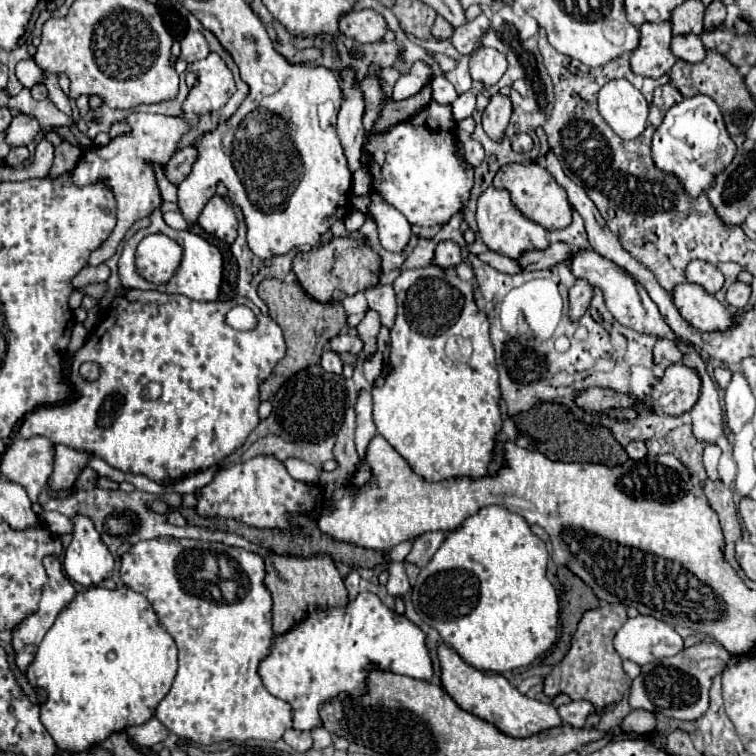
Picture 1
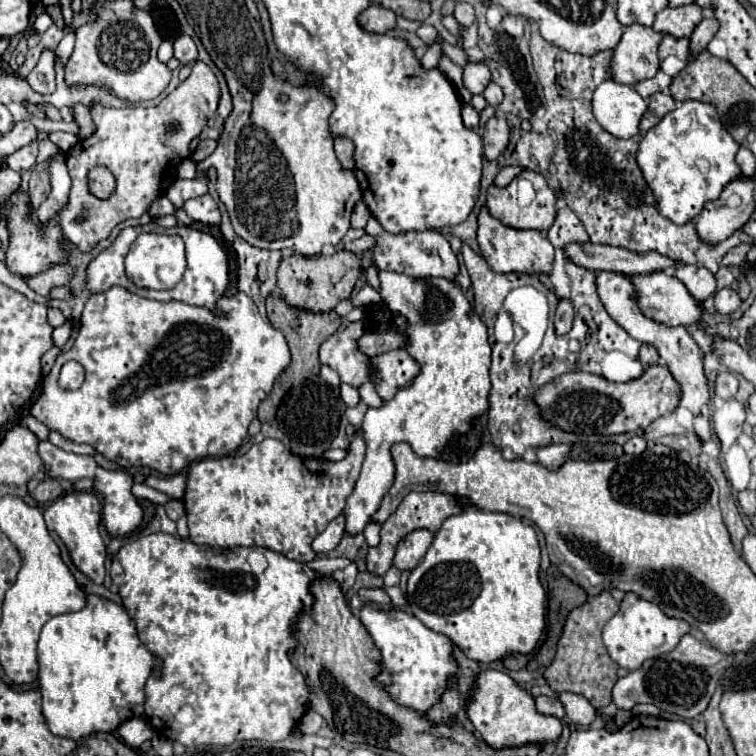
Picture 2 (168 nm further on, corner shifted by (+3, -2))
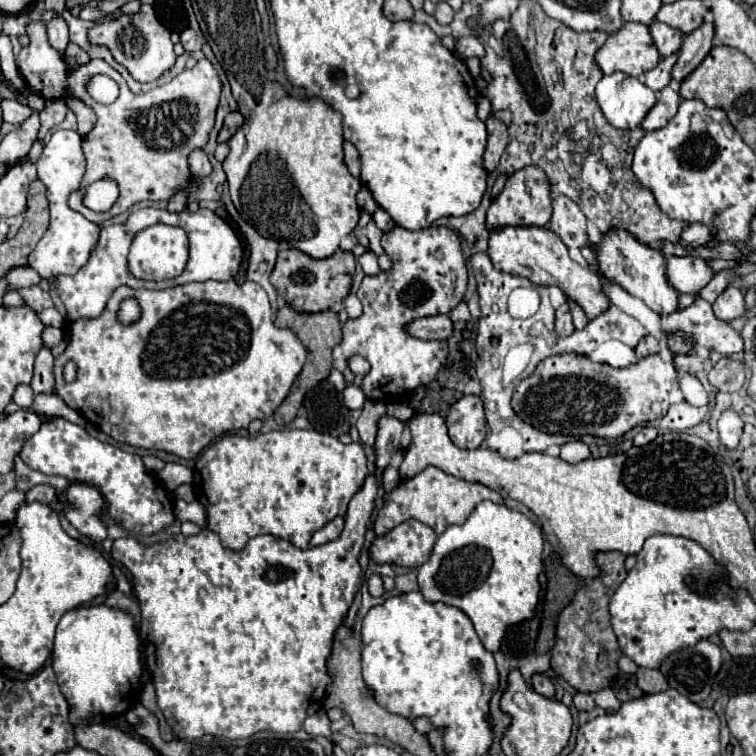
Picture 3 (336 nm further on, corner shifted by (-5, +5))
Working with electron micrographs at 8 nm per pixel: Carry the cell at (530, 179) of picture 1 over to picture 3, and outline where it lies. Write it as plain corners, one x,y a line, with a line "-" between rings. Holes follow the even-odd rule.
530,165
516,173
512,173
502,189
502,193
492,201
488,213
486,213
486,225
488,231
502,229
502,227
546,227
552,217
552,197
550,197
550,185
542,169

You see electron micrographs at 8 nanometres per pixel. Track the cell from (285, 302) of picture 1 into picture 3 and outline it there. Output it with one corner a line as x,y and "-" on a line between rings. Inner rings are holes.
284,305
278,315
276,315
276,327
288,327
296,333
296,337
302,341
304,349
308,351
308,359
306,359
306,365
302,369
302,373
298,375
296,383
292,385
292,391
290,395
282,401
282,405
276,409
274,413
274,419
278,425
288,425
290,421
296,419
296,413
298,409
302,407
302,401
304,401
304,395
316,387
320,381
324,381
330,371
332,371
332,349
334,345
338,345
342,341
342,331
340,331
340,321
338,321
338,315
334,311
322,311
322,313
298,313
294,309
290,309
288,305

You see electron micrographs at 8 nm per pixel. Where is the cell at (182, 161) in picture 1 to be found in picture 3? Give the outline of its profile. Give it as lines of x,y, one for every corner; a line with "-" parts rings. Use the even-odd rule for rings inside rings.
232,111
232,113
224,119
224,127
222,127
220,135
218,135
218,143
228,141
228,139
236,133
236,129
238,129
242,123
244,123
244,115
242,115
240,111

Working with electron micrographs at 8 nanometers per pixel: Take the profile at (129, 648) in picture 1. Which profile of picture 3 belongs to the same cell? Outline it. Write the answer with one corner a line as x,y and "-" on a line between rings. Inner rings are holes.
106,605
76,607
58,623
52,669
62,695
70,705
70,721
88,723
92,715
114,715
128,711
140,693
140,639
132,617

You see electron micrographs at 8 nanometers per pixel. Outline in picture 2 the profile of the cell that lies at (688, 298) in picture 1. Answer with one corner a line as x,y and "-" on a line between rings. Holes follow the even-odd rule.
654,272
634,276
640,310
666,326
692,326
700,322
700,302
674,276

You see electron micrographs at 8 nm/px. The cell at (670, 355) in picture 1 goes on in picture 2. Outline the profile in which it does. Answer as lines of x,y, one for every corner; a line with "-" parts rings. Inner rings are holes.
642,344
642,348
640,348
640,362
642,362
644,366
656,364
658,358
660,358
660,356
656,356
656,348
652,348
650,344

